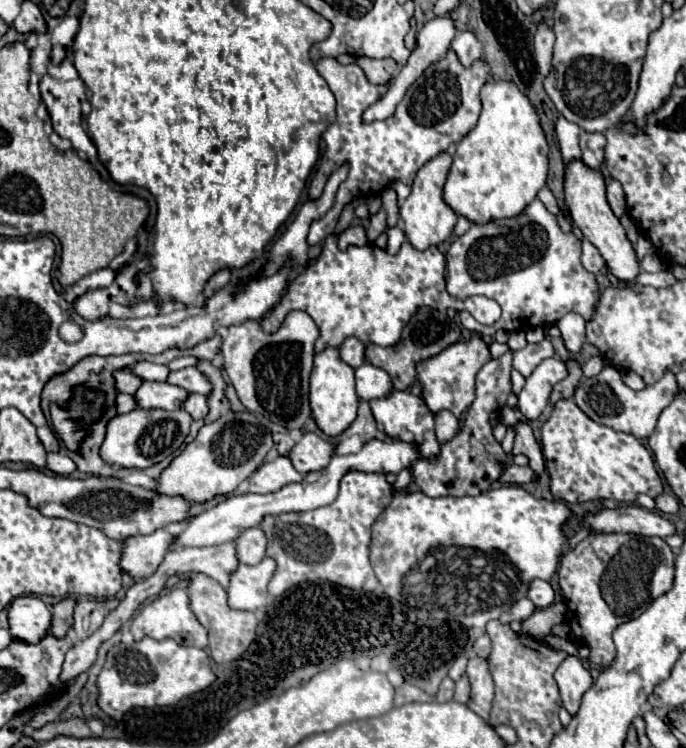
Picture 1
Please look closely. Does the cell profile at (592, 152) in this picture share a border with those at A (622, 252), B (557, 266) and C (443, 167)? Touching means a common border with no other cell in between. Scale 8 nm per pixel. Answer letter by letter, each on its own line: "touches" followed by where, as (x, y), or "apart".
A: touches (589, 166)
B: apart
C: apart

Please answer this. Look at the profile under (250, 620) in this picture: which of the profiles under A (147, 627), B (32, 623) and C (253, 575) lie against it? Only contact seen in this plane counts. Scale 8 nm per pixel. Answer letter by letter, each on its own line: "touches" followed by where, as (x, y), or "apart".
A: touches (193, 612)
B: apart
C: touches (230, 606)

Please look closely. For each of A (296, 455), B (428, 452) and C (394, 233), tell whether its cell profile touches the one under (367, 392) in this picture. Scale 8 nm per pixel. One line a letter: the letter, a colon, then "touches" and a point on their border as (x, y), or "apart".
A: apart
B: touches (381, 397)
C: apart

